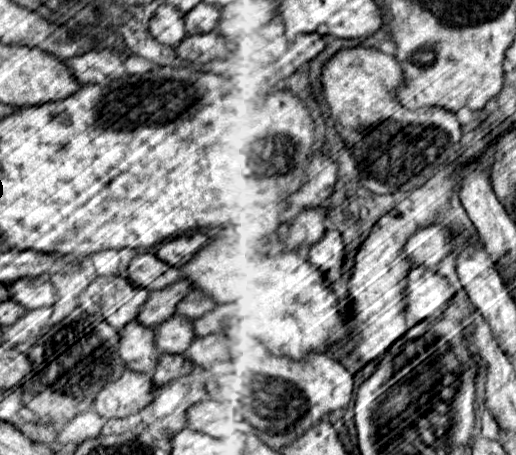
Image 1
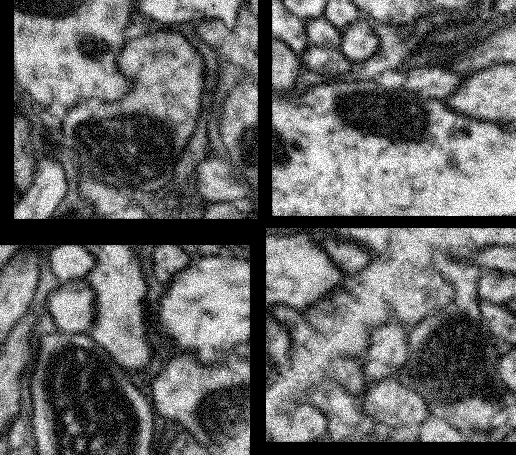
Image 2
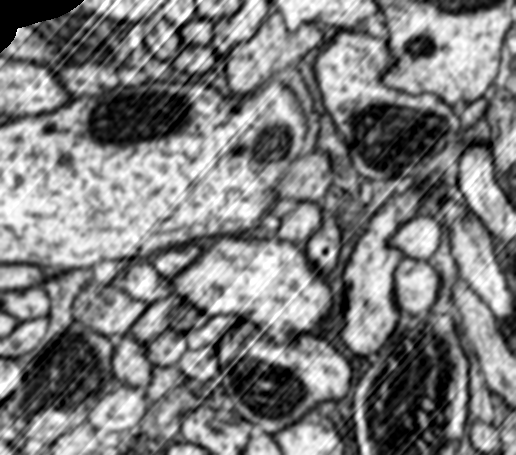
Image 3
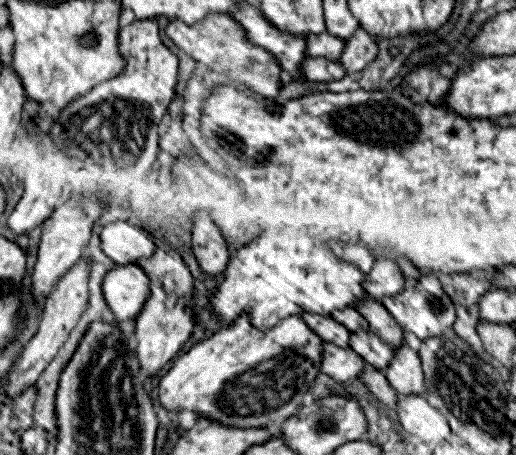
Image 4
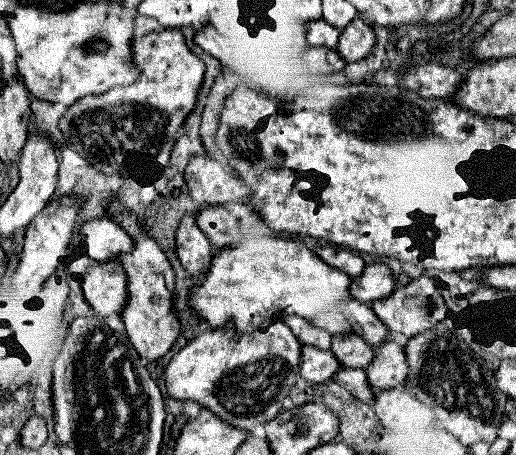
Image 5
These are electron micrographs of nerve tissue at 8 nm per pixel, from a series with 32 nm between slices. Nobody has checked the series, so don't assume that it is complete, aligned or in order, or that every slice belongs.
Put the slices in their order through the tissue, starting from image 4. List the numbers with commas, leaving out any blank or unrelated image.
4, 5, 3, 2, 1

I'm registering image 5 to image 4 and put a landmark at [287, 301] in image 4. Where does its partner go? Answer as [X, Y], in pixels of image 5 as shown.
[273, 305]

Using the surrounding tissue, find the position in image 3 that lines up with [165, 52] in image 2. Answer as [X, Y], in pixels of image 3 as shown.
[354, 54]

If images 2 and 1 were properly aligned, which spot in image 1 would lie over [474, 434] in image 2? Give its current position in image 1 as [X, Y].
[48, 427]

